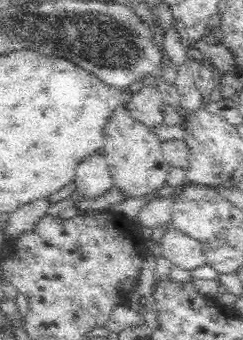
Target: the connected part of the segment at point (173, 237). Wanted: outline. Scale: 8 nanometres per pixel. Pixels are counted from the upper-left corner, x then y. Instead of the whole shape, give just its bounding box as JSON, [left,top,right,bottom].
[161,227,207,270]

